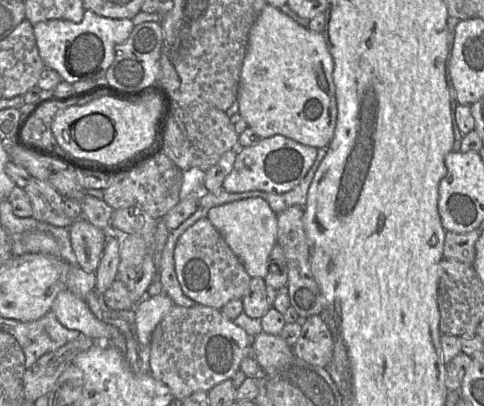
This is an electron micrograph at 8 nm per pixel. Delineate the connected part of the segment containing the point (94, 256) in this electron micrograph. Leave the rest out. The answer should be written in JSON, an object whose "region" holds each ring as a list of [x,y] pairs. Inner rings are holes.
{"region":[[[85,218],[69,227],[72,249],[78,266],[86,272],[96,273],[106,244],[106,235]]]}

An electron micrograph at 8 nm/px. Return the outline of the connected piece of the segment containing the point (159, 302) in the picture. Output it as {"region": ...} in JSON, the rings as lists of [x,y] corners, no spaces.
{"region":[[[166,294],[135,304],[136,339],[140,346],[149,347],[153,331],[173,306],[173,301]]]}

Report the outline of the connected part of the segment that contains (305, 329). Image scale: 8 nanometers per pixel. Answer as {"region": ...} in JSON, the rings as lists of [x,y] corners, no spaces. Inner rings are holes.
{"region":[[[313,315],[303,323],[300,336],[292,347],[296,357],[308,364],[325,368],[332,359],[334,339],[320,316]]]}

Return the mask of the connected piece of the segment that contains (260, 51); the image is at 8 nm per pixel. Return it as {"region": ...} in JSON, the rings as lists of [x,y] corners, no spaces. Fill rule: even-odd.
{"region":[[[266,4],[249,32],[240,70],[238,113],[261,139],[282,135],[316,149],[327,148],[337,119],[333,70],[322,32],[311,32]]]}

